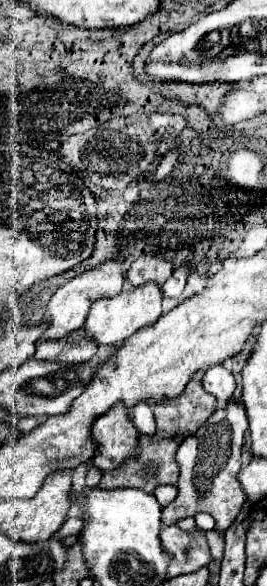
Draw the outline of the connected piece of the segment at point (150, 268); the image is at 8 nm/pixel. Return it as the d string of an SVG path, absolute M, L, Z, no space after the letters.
M145 254L131 264L131 268L127 270L127 280L131 282L131 286L141 286L147 280L155 280L163 284L171 274L173 274L171 262L153 254Z

